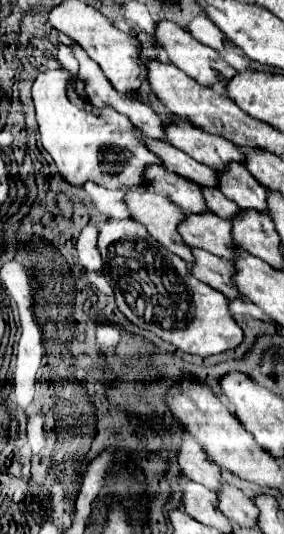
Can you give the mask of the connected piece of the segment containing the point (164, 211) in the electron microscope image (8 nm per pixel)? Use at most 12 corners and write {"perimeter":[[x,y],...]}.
{"perimeter":[[126,189],[130,219],[168,251],[188,255],[176,235],[180,211],[158,193]]}

